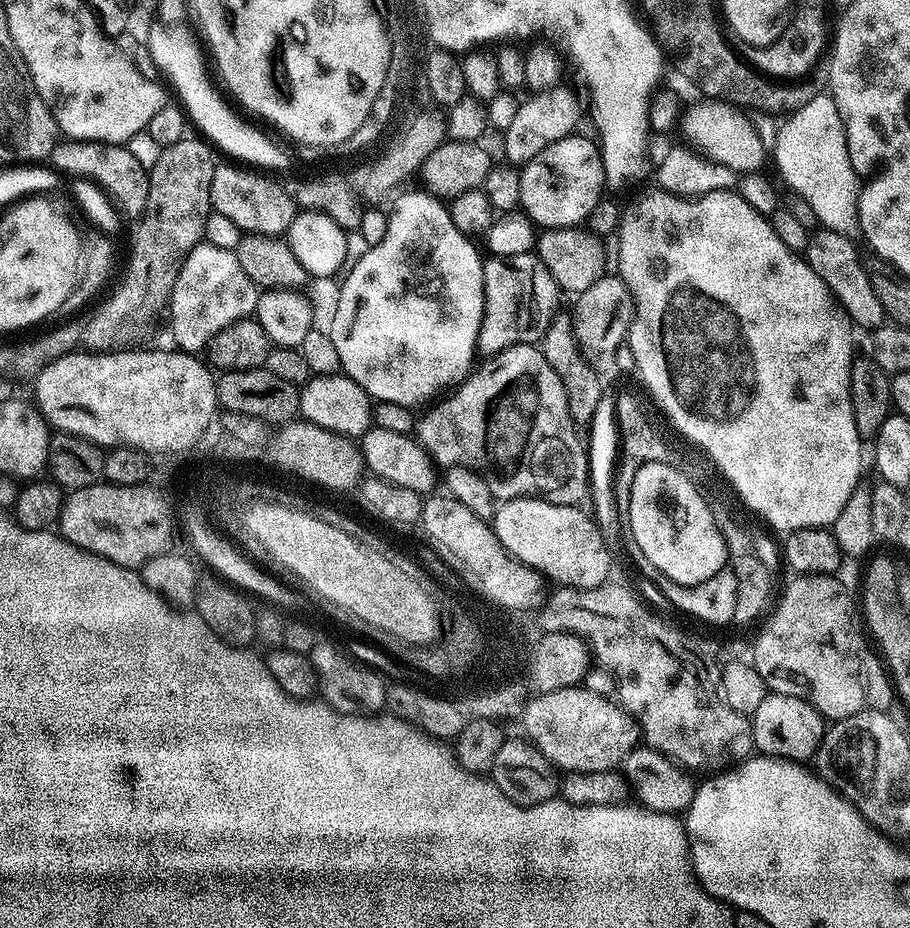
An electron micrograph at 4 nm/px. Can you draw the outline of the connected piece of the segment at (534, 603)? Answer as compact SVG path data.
M449 494L436 495L429 495L424 500L427 509L425 520L432 536L437 536L441 543L448 544L460 559L480 575L485 592L488 592L492 599L500 600L505 607L512 605L520 614L530 611L531 608L539 609L546 599L546 582L541 573L535 572L531 566L523 564L521 560L509 554L489 521L474 514L474 511Z

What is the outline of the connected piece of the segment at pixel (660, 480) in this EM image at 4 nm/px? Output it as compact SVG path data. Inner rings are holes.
M650 462L643 464L634 474L634 486L630 490L630 518L626 521L626 528L630 533L630 539L638 542L638 550L666 574L666 578L674 578L674 582L694 586L698 582L706 582L706 578L714 578L718 570L722 570L728 564L728 551L724 545L724 539L720 528L716 525L714 512L708 509L704 501L705 493L696 488L678 468L666 465L662 462Z

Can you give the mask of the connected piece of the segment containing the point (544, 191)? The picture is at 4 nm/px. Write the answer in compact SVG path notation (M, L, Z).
M573 134L546 146L542 154L538 154L520 168L522 178L522 198L520 208L533 224L541 229L575 228L587 221L590 210L598 206L598 202L605 195L606 181L604 179L604 159L600 157L600 150L595 139Z

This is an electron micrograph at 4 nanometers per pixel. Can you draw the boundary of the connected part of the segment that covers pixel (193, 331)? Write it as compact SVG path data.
M207 242L197 244L188 251L177 280L175 303L168 305L168 315L170 340L179 351L203 353L203 348L205 351L226 326L247 320L256 311L256 283L246 278L246 270L238 266L235 251L230 249L219 249Z

